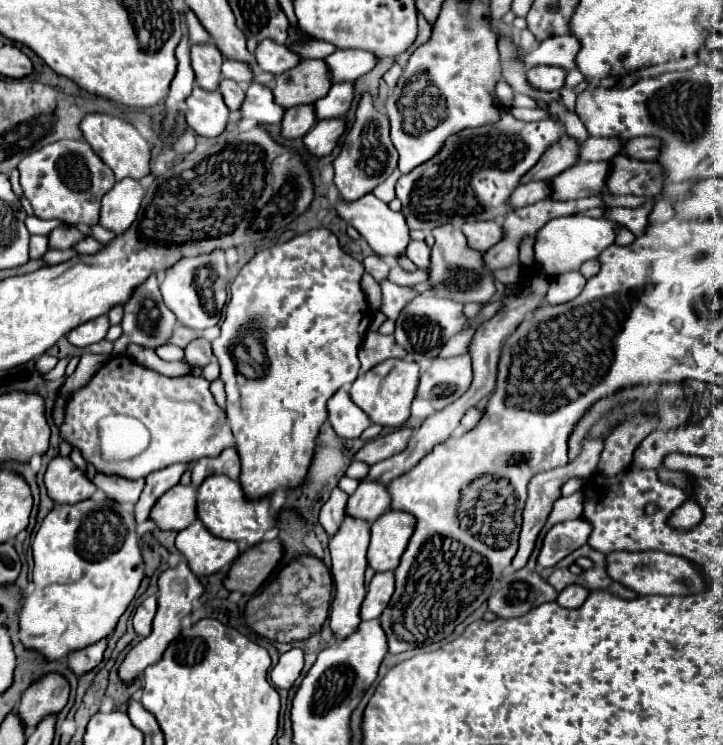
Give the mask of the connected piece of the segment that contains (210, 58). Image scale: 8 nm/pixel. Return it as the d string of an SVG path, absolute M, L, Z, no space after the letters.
M213 41L203 45L191 45L191 67L195 71L195 83L207 91L217 89L221 81L223 57Z

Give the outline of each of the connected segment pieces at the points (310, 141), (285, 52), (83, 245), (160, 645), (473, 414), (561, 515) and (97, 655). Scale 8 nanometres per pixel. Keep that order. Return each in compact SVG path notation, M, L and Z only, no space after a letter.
M327 119L327 121L317 123L303 137L303 143L313 157L321 159L321 157L325 157L333 151L333 147L337 145L343 131L345 131L345 121L343 119Z
M265 39L257 45L255 59L263 71L269 71L275 75L281 75L283 71L295 67L301 61L301 57L295 51L291 51L287 45L273 43L269 39Z
M86 237L83 241L80 241L73 248L75 251L79 251L79 253L97 253L97 251L101 251L101 243L99 241L95 241L93 237Z
M179 563L177 567L169 567L165 569L161 575L159 575L159 609L157 609L157 615L153 619L153 631L149 637L141 639L129 653L127 653L127 659L123 661L123 665L119 667L119 677L123 681L133 681L137 675L143 673L145 667L157 663L163 655L163 651L167 649L167 645L179 635L181 631L181 617L189 615L191 609L193 609L193 601L199 599L203 595L205 587L203 583L199 581L197 575L193 575L193 571L189 569L187 563Z
M469 409L469 411L463 415L463 419L461 419L461 427L463 427L465 431L469 431L469 429L473 429L473 427L477 425L479 419L481 419L481 411Z
M577 491L569 497L561 497L555 505L553 505L553 511L543 527L543 533L547 527L553 527L555 523L563 523L563 521L569 521L569 519L577 519L583 515L583 493Z
M107 637L101 639L101 643L91 643L89 647L83 647L81 651L71 651L69 667L75 671L75 675L83 675L103 661L105 649L107 649Z

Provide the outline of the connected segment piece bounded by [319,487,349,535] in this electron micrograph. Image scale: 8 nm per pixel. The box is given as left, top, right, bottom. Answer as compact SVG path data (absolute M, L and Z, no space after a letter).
M339 487L333 489L329 501L321 507L321 515L319 515L319 523L325 527L325 531L329 535L333 535L343 519L343 511L345 511L345 503L347 503L349 495L345 495L345 491L341 491Z

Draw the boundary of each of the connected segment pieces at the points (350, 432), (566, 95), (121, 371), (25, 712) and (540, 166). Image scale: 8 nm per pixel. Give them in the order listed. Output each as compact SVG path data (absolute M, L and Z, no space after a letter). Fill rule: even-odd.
M345 389L337 391L337 395L329 399L327 407L329 407L329 421L335 433L343 439L359 439L361 433L371 425L369 417L351 401Z
M584 80L577 87L573 89L569 89L567 87L563 87L560 91L560 100L563 102L565 107L569 109L569 111L575 110L575 103L577 100L577 96L579 93L584 91L588 86L588 82Z
M125 355L111 357L85 387L71 395L67 403L65 425L59 427L59 431L65 441L81 449L85 461L93 463L97 471L127 479L147 477L149 473L165 469L173 463L193 463L201 457L217 457L225 447L235 447L227 415L215 403L207 379L201 375L165 377L157 371L137 365ZM107 415L129 415L139 419L151 433L149 447L137 457L107 463L101 455L97 435L97 425Z
M47 673L39 677L21 697L17 707L19 717L33 729L45 715L59 713L69 699L69 681L61 673Z
M565 135L559 143L545 151L537 165L525 173L525 177L521 177L521 183L529 183L533 179L553 179L555 175L577 163L577 149L579 143Z

